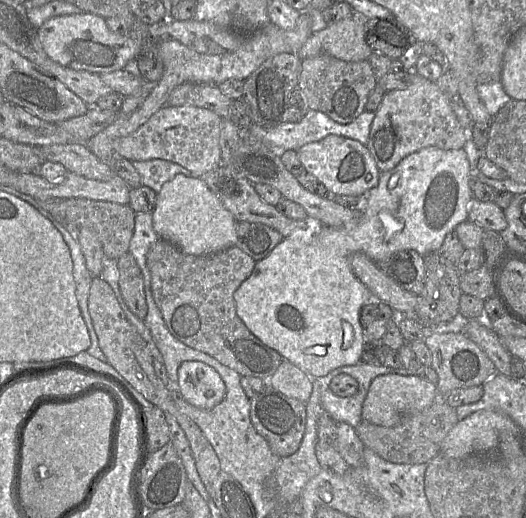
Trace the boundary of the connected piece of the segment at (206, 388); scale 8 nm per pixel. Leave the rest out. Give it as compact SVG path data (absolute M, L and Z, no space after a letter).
M201 361L182 362L177 383L184 400L201 409L214 408L226 394L225 384L217 371Z

